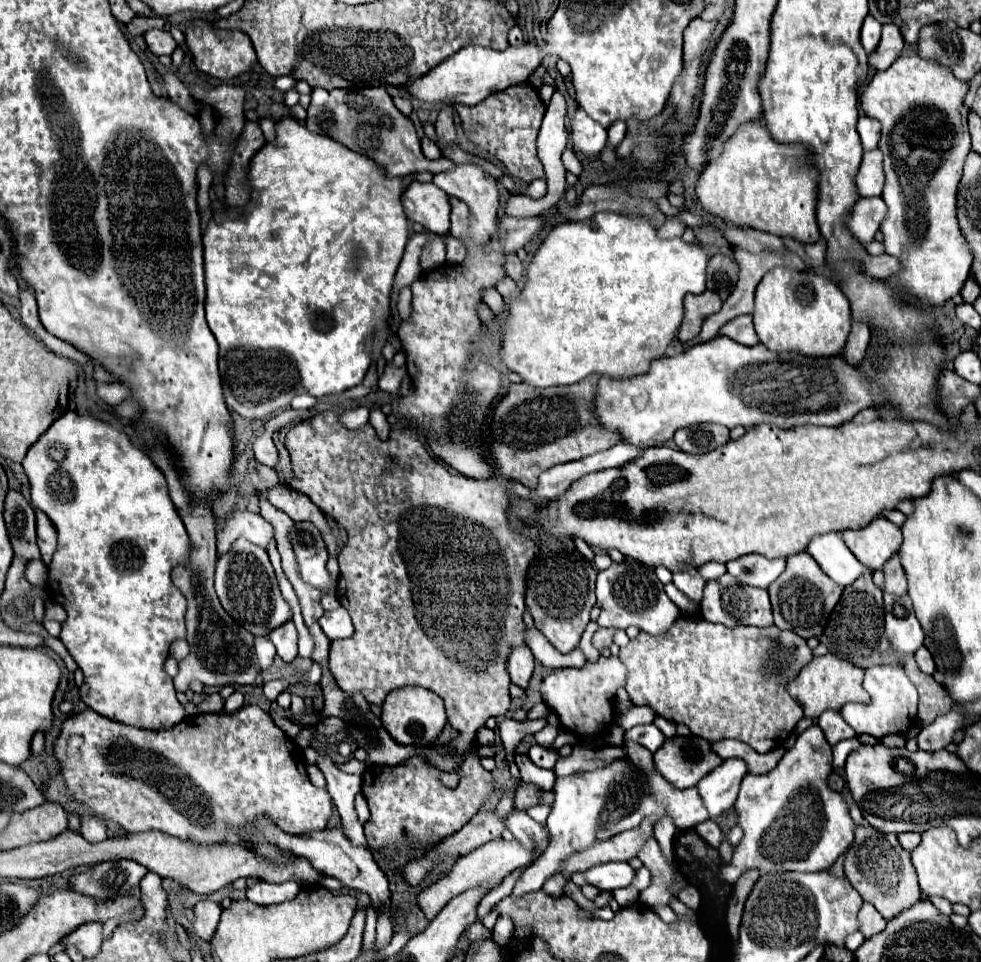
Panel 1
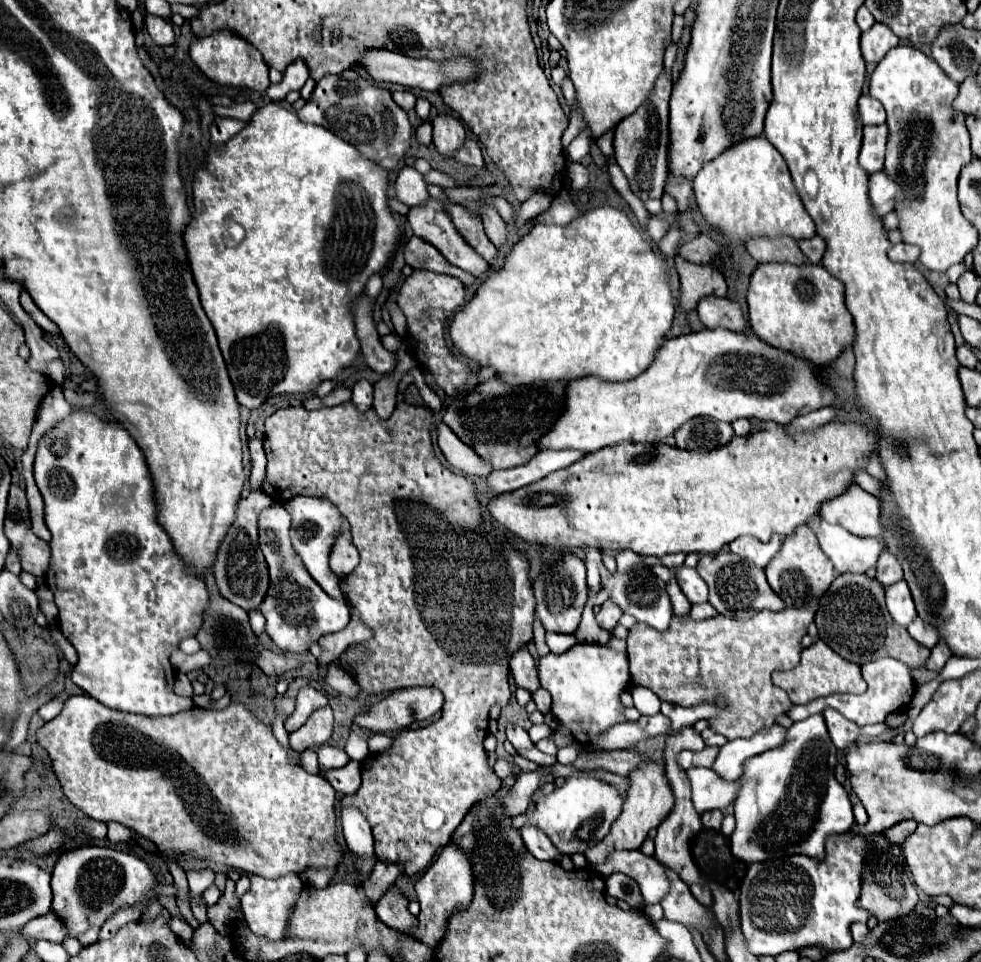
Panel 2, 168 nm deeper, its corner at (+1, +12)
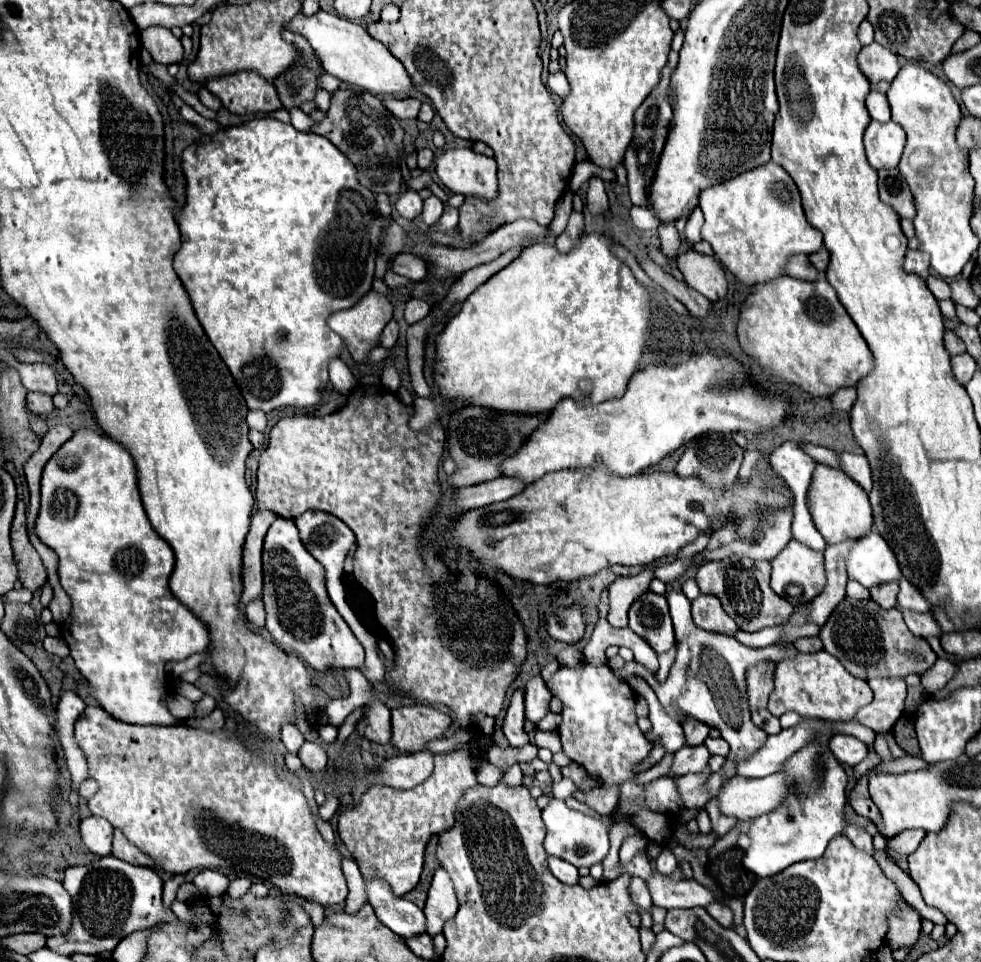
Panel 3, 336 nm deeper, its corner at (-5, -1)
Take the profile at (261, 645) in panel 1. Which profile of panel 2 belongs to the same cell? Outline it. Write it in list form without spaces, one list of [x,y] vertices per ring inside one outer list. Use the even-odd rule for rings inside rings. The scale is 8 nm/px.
[[[249,611],[249,621],[251,621],[251,627],[257,635],[265,633],[265,617],[261,615],[261,611]]]

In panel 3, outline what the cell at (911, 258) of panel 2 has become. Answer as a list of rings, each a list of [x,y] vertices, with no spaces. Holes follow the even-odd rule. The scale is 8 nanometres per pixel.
[[[907,250],[907,254],[905,254],[905,272],[919,274],[923,280],[927,280],[927,276],[929,276],[929,260],[931,260],[931,256],[927,256],[925,252]]]

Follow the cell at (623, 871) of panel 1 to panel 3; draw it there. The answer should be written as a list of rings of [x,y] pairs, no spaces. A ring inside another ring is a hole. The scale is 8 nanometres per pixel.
[[[653,872],[653,876],[647,880],[653,904],[671,910],[671,908],[695,908],[695,906],[707,906],[715,900],[715,892],[707,886],[699,884],[697,880],[679,880],[671,882],[663,874]]]

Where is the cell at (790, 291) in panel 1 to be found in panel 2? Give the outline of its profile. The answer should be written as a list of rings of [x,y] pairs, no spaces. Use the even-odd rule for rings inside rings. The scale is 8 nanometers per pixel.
[[[759,263],[751,275],[747,305],[749,305],[749,323],[759,339],[763,339],[765,343],[777,349],[803,355],[813,363],[819,365],[831,363],[845,349],[845,345],[853,343],[855,329],[853,329],[851,313],[845,307],[845,287],[837,277],[827,273],[823,265],[797,267],[789,263]]]

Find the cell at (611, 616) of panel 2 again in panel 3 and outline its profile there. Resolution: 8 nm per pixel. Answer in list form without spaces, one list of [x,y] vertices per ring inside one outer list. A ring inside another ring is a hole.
[[[643,570],[635,576],[625,576],[617,578],[609,586],[609,612],[607,612],[607,622],[615,628],[625,628],[627,626],[627,612],[629,606],[649,588],[649,582],[653,580],[653,570]]]

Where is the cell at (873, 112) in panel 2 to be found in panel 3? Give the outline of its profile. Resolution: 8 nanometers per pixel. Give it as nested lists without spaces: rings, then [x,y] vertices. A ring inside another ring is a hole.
[[[877,90],[869,92],[869,96],[867,96],[867,110],[869,110],[873,120],[879,120],[879,122],[891,120],[891,108],[887,104],[887,96],[877,92]]]

